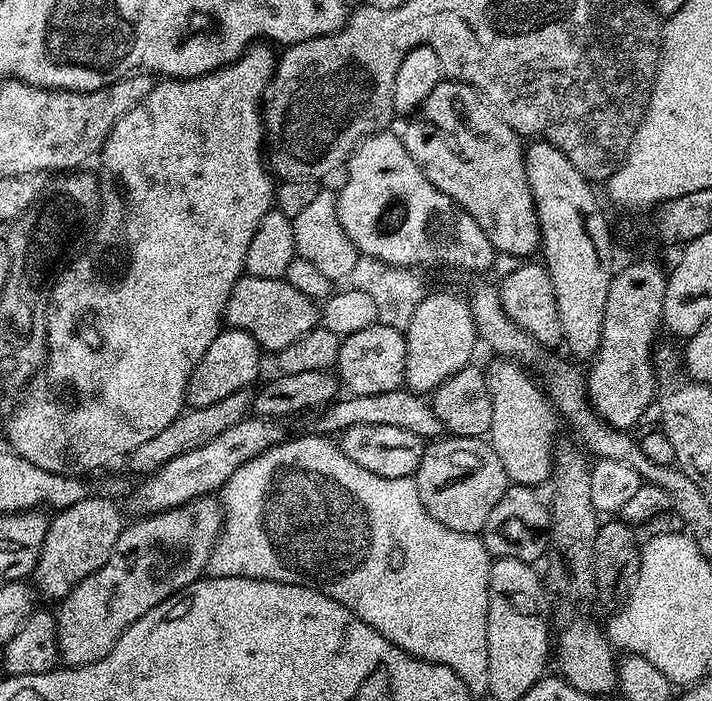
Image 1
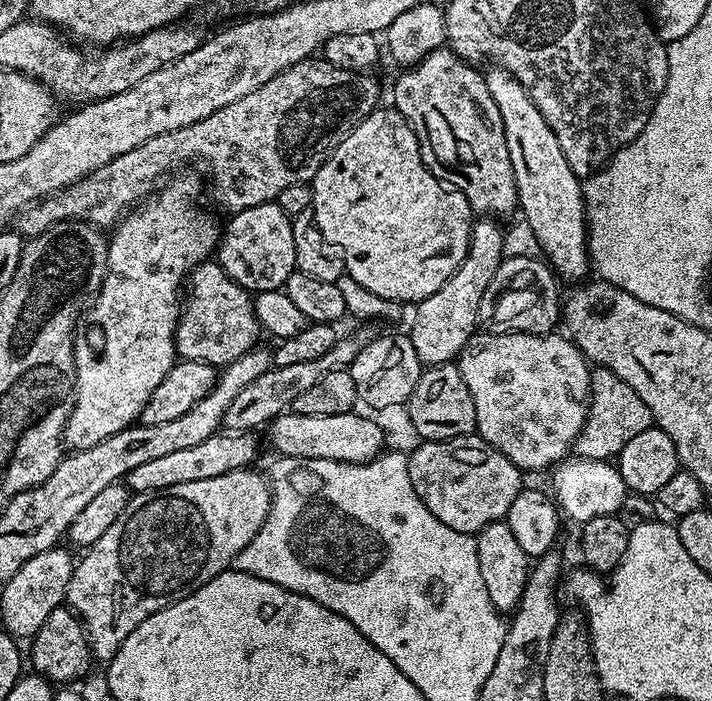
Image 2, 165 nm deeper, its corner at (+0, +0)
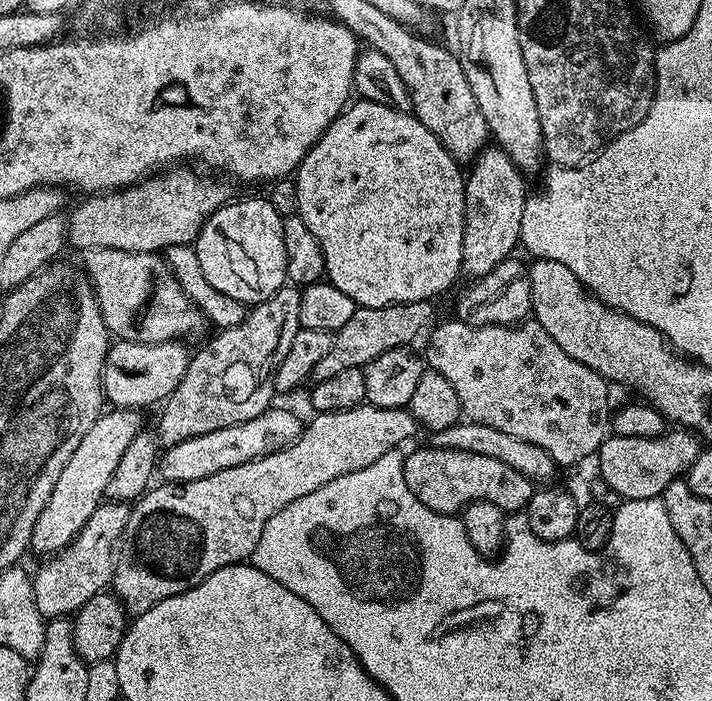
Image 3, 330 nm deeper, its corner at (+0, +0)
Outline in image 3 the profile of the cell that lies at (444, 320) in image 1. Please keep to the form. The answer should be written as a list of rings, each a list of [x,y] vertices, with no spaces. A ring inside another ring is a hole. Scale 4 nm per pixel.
[[[499,146],[485,147],[484,151],[471,161],[464,182],[464,233],[462,234],[463,275],[468,278],[485,276],[494,270],[520,244],[522,210],[530,195],[530,188],[524,185],[525,173],[510,162],[510,158]]]

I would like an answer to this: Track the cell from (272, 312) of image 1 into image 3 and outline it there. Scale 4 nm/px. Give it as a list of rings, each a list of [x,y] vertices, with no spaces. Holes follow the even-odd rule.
[[[89,248],[83,256],[82,271],[92,283],[102,322],[116,340],[157,344],[167,340],[183,341],[184,336],[203,334],[205,316],[183,292],[163,255]]]

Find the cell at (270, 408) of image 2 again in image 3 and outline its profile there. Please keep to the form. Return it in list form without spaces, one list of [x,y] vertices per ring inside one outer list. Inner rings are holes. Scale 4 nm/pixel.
[[[432,300],[387,304],[381,308],[357,306],[353,316],[346,321],[346,326],[342,326],[334,333],[330,354],[325,354],[322,357],[322,362],[318,362],[318,366],[314,366],[311,379],[313,381],[325,380],[326,378],[334,378],[334,374],[342,374],[342,370],[364,368],[374,358],[386,354],[386,350],[411,345],[411,340],[420,331],[423,333],[433,323],[432,306],[434,306]]]

